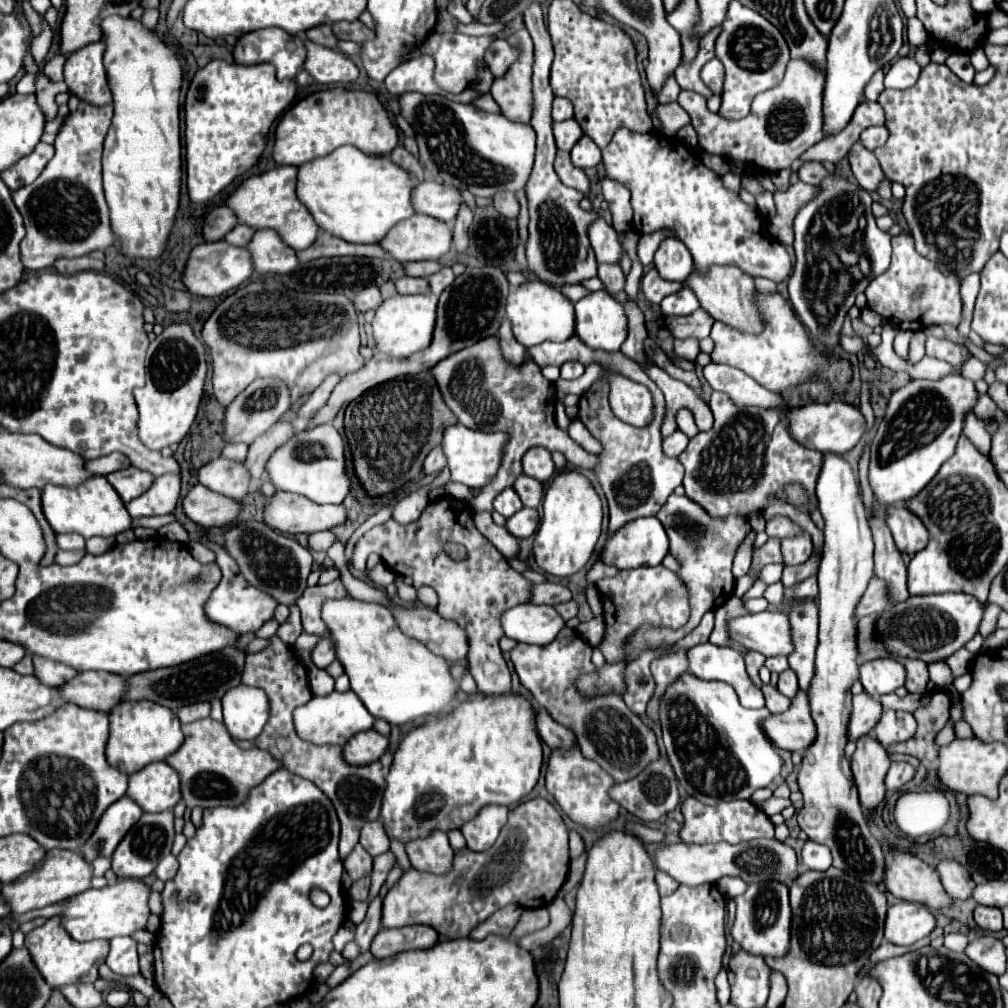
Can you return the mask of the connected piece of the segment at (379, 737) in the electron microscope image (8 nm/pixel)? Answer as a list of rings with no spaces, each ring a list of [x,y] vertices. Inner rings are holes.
[[[366,730],[350,738],[350,742],[344,746],[344,754],[350,764],[370,764],[376,762],[386,752],[388,744],[390,744],[388,736],[376,730]]]

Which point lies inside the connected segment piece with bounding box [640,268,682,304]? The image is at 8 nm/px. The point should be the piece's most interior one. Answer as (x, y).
(654, 288)

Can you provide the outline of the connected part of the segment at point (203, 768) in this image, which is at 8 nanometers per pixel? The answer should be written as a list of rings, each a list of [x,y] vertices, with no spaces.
[[[212,718],[198,720],[192,724],[184,724],[182,732],[186,736],[182,748],[166,758],[166,764],[178,770],[182,776],[182,798],[194,808],[216,808],[216,806],[242,806],[254,786],[264,782],[266,776],[284,768],[284,764],[272,758],[270,752],[260,748],[242,750],[234,744],[226,726],[214,722]]]

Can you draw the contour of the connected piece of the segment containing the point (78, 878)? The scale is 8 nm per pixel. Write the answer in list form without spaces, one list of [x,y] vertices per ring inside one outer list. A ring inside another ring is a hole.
[[[50,850],[46,858],[28,874],[22,874],[22,878],[14,880],[12,884],[2,888],[4,900],[10,904],[12,912],[28,912],[34,908],[44,908],[56,902],[62,902],[78,892],[84,892],[90,888],[92,882],[92,864],[82,858],[80,852],[72,850]]]

